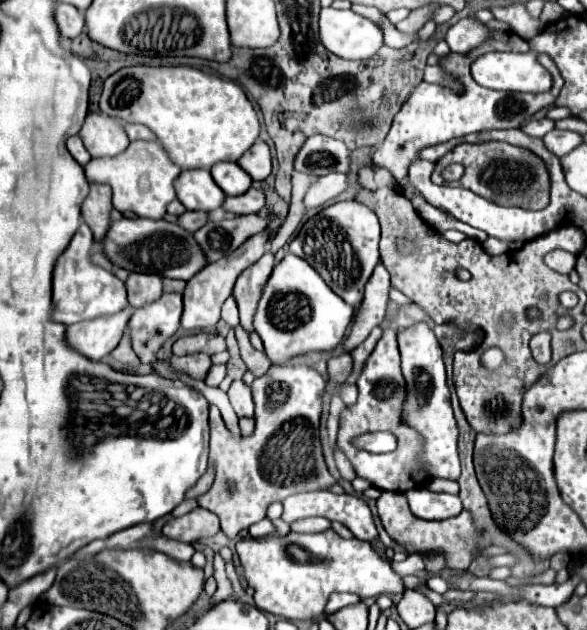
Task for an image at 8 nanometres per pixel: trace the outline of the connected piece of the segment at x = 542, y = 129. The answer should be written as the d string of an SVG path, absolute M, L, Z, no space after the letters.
M542 118L542 120L530 120L530 122L526 122L520 130L522 130L522 132L528 132L530 136L542 138L542 136L548 134L550 130L554 130L554 122L548 120L548 118Z

